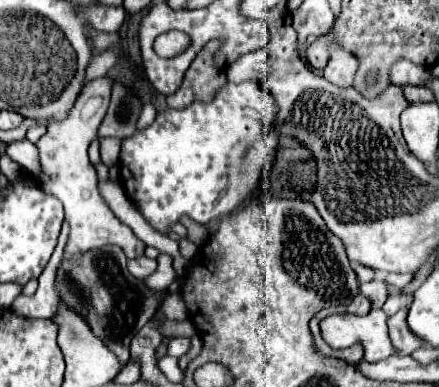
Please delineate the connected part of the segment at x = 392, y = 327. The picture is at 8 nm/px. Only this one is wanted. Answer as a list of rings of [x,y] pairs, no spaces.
[[[400,310],[398,314],[388,318],[388,332],[398,356],[408,356],[422,346],[422,340],[414,336],[406,326],[406,310]]]

